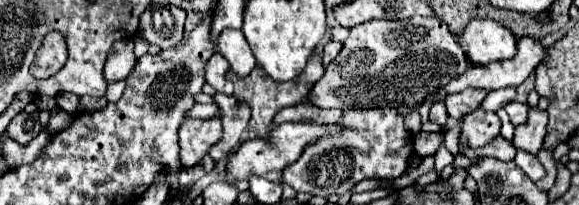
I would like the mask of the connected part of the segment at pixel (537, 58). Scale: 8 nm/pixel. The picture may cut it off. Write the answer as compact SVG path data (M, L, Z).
M521 37L517 55L511 59L495 61L483 67L471 67L467 69L459 79L453 79L449 87L443 87L437 95L443 99L443 95L459 93L467 87L475 89L501 89L501 87L517 87L521 85L541 63L547 61L549 49L543 47L533 37Z

